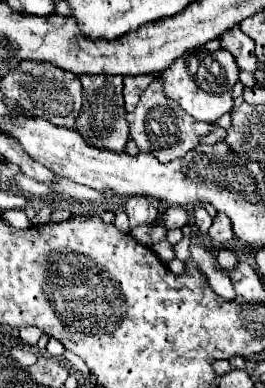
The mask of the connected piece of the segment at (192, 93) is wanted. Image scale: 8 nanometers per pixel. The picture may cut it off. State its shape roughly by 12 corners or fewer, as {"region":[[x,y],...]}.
{"region":[[225,49],[175,59],[165,95],[197,121],[215,123],[233,107],[239,81]]}

